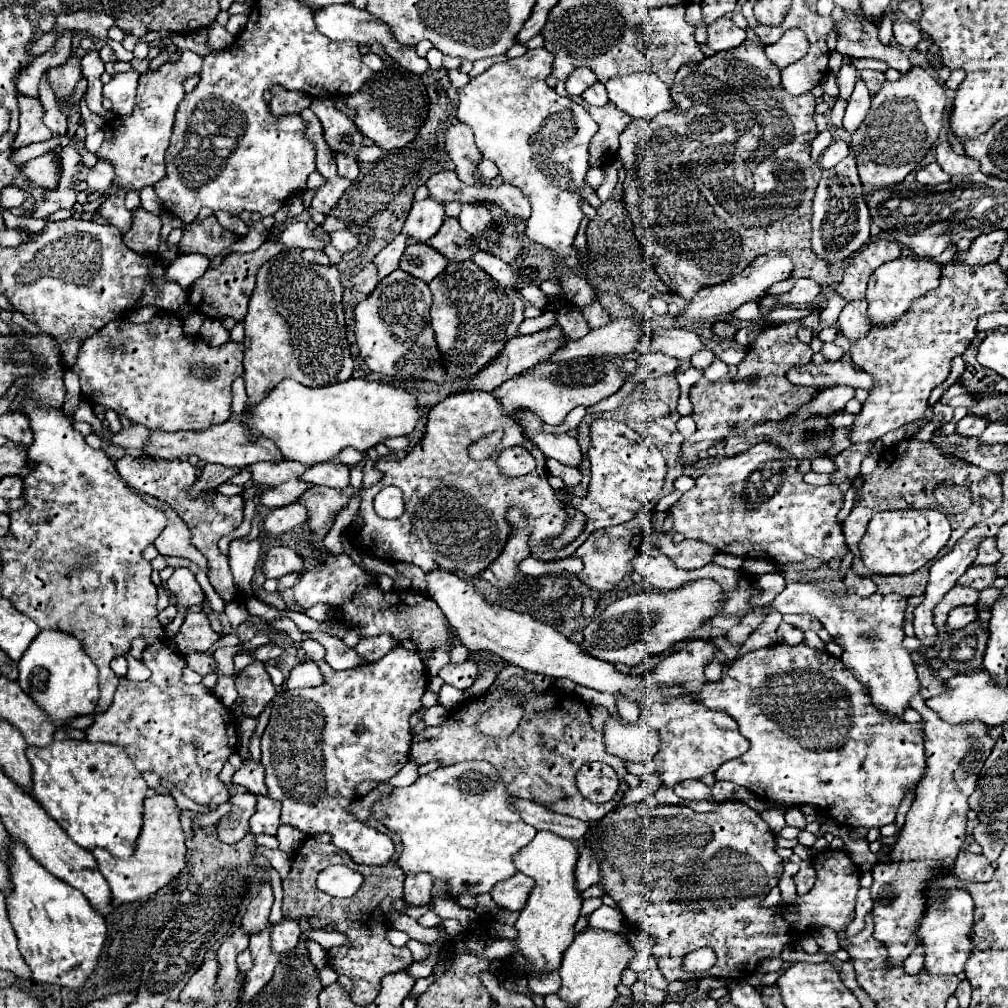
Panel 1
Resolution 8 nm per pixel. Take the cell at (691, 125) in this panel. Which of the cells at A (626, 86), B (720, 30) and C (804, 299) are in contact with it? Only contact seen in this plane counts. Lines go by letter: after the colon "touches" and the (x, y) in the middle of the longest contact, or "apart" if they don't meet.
A: touches (660, 112)
B: touches (732, 48)
C: touches (793, 285)

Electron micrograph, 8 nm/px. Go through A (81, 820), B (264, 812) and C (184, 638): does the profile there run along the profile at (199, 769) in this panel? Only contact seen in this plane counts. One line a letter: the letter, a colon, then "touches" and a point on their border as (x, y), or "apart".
A: touches (121, 748)
B: apart
C: touches (175, 650)

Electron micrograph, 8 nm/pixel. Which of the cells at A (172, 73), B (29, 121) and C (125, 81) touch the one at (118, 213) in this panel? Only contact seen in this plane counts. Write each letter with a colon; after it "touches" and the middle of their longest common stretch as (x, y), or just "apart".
A: touches (118, 187)
B: apart
C: apart

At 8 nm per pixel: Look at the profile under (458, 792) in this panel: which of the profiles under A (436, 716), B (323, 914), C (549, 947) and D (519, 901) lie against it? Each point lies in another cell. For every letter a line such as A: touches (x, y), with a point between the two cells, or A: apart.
A: apart
B: touches (399, 866)
C: touches (519, 850)
D: touches (502, 880)

